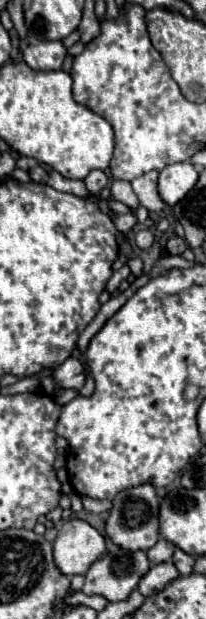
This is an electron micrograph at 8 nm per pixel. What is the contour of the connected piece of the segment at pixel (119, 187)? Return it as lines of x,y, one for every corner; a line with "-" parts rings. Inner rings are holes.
113,180
109,200
123,202
123,204
129,206
131,210
135,210
135,208
139,206
139,200
137,200
137,196
133,194
133,188
131,188
131,184
129,184
127,180

